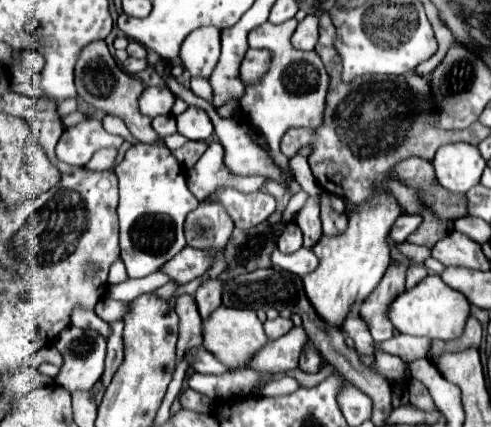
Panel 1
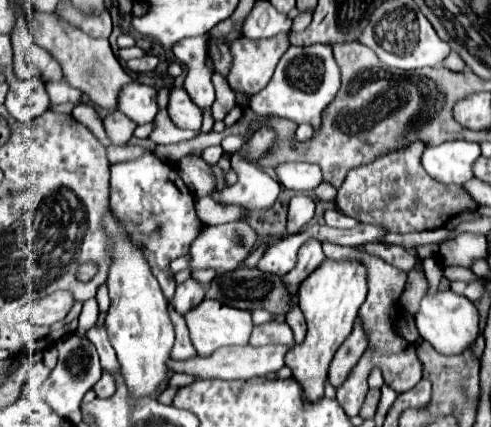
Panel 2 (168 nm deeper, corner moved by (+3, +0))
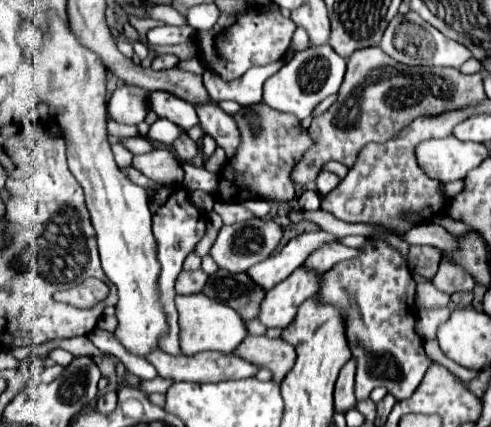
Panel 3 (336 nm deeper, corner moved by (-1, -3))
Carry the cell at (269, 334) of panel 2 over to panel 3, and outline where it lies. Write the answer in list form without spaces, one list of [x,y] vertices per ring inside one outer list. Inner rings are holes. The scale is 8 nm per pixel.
[[[247,335],[247,339],[243,339],[233,353],[249,363],[255,363],[257,367],[269,369],[273,373],[271,381],[277,385],[295,363],[295,349],[291,345],[283,339],[269,339],[265,335]]]

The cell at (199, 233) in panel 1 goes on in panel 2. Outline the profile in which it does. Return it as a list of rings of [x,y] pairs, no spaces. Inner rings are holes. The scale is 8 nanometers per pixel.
[[[181,158],[177,162],[177,172],[195,196],[211,196],[217,188],[211,166],[203,158]]]

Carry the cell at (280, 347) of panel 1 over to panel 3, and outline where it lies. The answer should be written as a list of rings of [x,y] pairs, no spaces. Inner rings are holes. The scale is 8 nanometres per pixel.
[[[151,351],[145,357],[163,379],[217,383],[227,379],[245,379],[257,373],[257,365],[227,353],[199,353],[199,355],[167,355],[165,351]]]

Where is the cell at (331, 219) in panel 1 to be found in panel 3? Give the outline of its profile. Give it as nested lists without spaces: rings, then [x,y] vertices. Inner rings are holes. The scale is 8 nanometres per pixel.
[[[369,237],[357,257],[341,261],[323,273],[319,301],[339,307],[345,317],[347,345],[357,361],[357,401],[367,399],[381,381],[395,381],[395,399],[407,399],[431,365],[423,351],[423,339],[415,333],[417,311],[413,299],[415,281],[403,255],[381,239]]]

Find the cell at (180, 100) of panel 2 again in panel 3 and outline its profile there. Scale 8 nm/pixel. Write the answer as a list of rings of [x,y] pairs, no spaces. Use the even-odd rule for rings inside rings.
[[[153,91],[147,95],[149,109],[155,111],[161,119],[169,119],[171,123],[179,125],[181,129],[191,129],[197,125],[197,113],[191,103],[185,103],[183,99],[175,95],[167,95],[167,91]]]

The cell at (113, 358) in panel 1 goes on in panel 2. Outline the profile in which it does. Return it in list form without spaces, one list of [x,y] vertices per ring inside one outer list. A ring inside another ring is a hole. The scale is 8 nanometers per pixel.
[[[103,370],[103,376],[99,378],[99,382],[95,384],[95,394],[97,394],[97,398],[109,398],[113,392],[115,392],[115,388],[117,388],[117,384],[115,384],[115,376],[111,376],[111,372],[107,372],[107,370]]]

